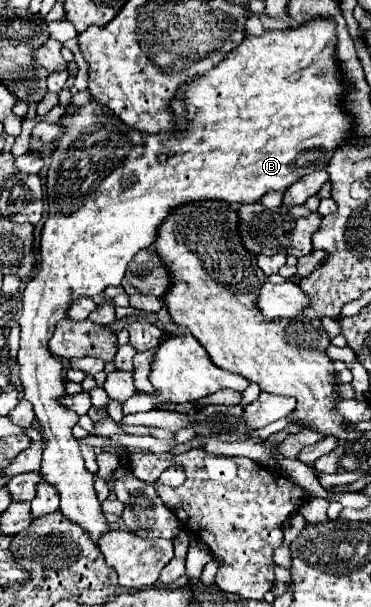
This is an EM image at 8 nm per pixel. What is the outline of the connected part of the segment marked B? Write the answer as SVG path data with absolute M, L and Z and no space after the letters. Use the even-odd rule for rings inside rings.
M312 19L306 25L298 27L298 29L286 29L286 31L268 31L262 33L258 37L248 35L244 37L244 41L232 49L226 59L222 59L214 69L206 71L204 75L194 77L192 81L188 81L182 89L178 89L174 101L170 103L170 109L174 111L176 117L176 127L180 127L180 135L148 135L148 133L140 133L134 129L128 129L128 125L124 125L124 121L118 121L118 117L108 115L100 103L96 103L96 99L92 99L88 105L84 107L76 107L70 115L62 117L58 121L58 125L62 127L60 137L54 141L54 151L52 151L52 163L48 169L48 205L50 205L50 213L48 219L44 223L44 231L42 231L42 241L40 241L40 255L42 255L42 263L38 273L26 283L24 291L22 291L22 317L18 319L20 325L20 351L18 351L18 365L20 365L20 379L22 379L22 387L24 387L24 399L30 401L34 405L34 413L36 413L36 421L42 427L42 433L46 435L46 449L42 455L42 477L54 485L60 493L60 511L64 517L68 517L70 521L78 523L82 529L86 529L92 537L92 541L98 541L100 535L108 529L108 521L100 509L96 491L94 491L94 475L90 475L90 471L84 467L84 459L80 455L78 449L78 441L72 437L72 427L78 423L78 415L74 411L68 411L64 407L60 407L58 397L66 395L64 391L64 379L62 379L62 363L50 353L48 349L48 341L54 335L54 327L56 323L66 315L66 309L70 307L72 301L76 301L78 297L94 297L100 295L108 285L120 285L126 265L132 261L132 257L150 247L156 241L156 233L158 233L158 225L162 225L162 219L166 219L178 205L186 205L186 203L198 203L198 201L226 201L226 203L256 203L260 201L260 197L266 191L284 191L288 185L292 185L296 179L318 171L318 169L326 169L330 157L334 155L334 151L338 149L338 145L346 143L352 137L352 119L348 113L344 113L342 105L340 105L340 97L346 93L344 85L342 85L342 77L340 77L340 69L336 65L334 59L334 47L336 47L336 23L332 19ZM176 101L182 101L182 111L176 111Z

